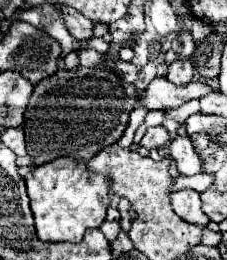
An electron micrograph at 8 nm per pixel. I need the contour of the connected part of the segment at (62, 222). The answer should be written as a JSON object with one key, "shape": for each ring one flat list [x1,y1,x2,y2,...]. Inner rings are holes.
{"shape":[[56,158,54,162,32,168,24,180,36,234,42,242,80,242,88,228,98,228,106,220,106,208,110,206,110,180,102,174,88,172,84,162,74,158]]}

